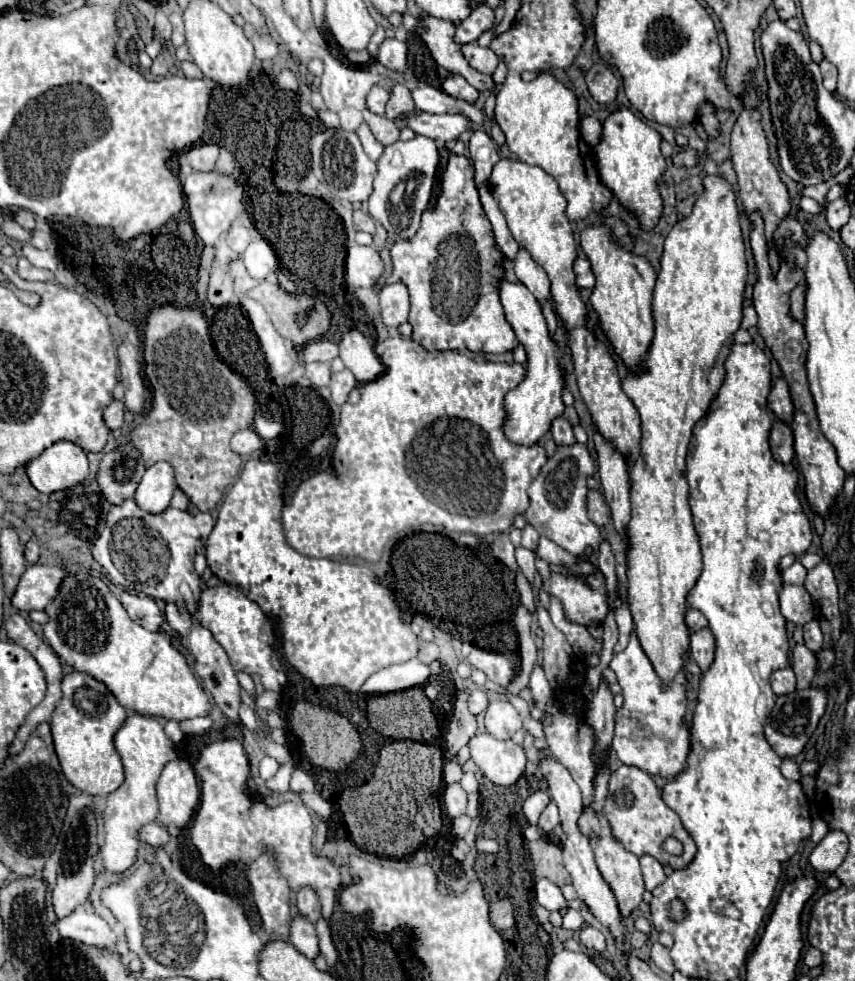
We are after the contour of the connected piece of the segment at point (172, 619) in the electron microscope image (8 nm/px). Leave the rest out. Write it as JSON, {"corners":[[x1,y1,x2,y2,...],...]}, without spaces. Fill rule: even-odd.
{"corners":[[167,604,165,616,167,616,169,626,171,626,173,630,177,630,181,636,187,636,187,634,189,634,189,630,191,630,191,622,175,610,175,604]]}

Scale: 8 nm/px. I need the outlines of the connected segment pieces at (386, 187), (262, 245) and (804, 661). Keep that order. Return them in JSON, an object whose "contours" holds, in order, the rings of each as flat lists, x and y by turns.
{"contours":[[[415,136,409,142,387,144,381,158,377,160,379,174,375,178,375,190,369,198,369,212,375,220,379,220,391,238,409,240,419,230,419,220,423,210,429,204,435,170,439,164,439,152,431,138]],[[263,238,253,240,247,246,247,250,243,254,243,262,245,262,247,272,257,280,265,280,267,276,271,276,279,268,279,260,277,260,275,250]],[[797,644,793,650,793,672,797,676,797,690,811,686,815,678,815,666,817,666,815,654,805,644]]]}

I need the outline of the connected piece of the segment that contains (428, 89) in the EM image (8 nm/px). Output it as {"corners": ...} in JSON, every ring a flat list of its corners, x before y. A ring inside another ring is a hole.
{"corners":[[419,84,415,90,413,90,413,102,415,102,415,108,419,112,427,112,427,114,463,114,467,116,473,124,483,124,483,118,485,114,475,108,473,104,467,104,463,100,457,100,457,98,451,98,449,94,445,94,443,90,439,88,433,88,429,84]]}

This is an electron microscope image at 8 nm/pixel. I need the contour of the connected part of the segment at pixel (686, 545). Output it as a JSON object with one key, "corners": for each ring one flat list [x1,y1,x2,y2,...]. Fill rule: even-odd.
{"corners":[[705,176,703,192,695,200,691,214,679,220,665,238,661,254,661,268,657,272,653,292,655,338,647,358,643,360,643,374,627,374,623,392,635,404,641,416,641,454,629,464,631,476,631,522,629,522,629,606,635,622,639,642,655,666,657,674,669,684,677,672,683,670,683,652,689,646,689,628,685,624,685,598,697,576,701,574,701,550,697,532,693,528,689,510,689,486,685,480,685,456,691,432,697,420,705,416,709,404,725,380,725,360,735,342,735,332,743,320,743,294,747,284,747,262,743,236,739,228,739,210,733,186,721,176]]}

